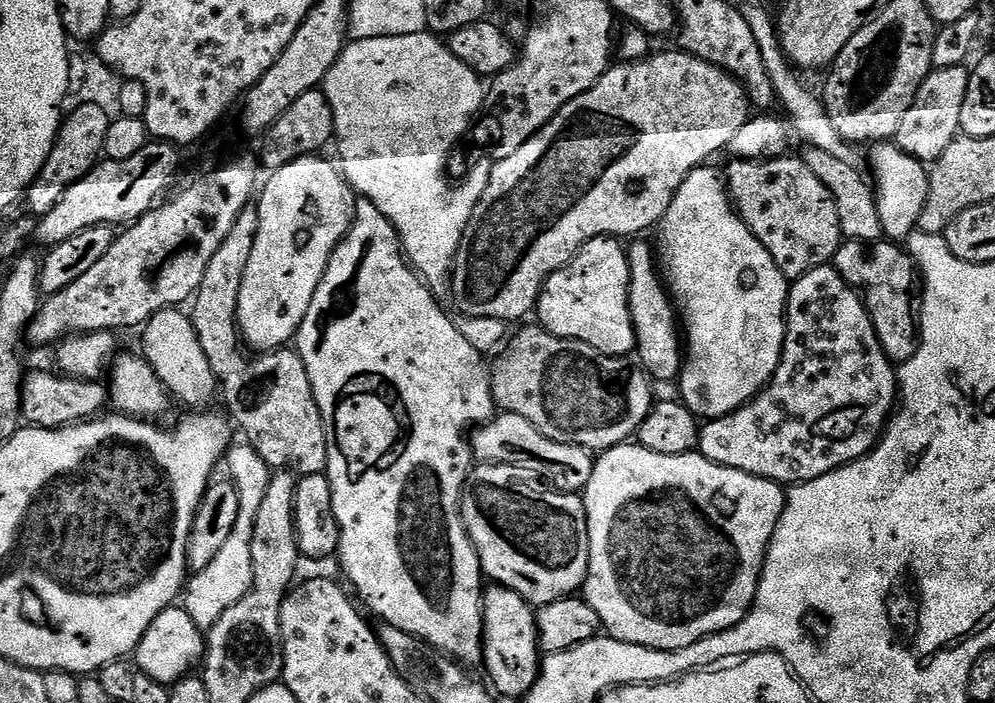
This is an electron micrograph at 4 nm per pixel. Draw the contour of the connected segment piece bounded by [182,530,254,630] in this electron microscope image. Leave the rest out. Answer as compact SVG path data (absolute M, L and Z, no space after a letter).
M237 530L226 538L226 546L218 550L214 562L206 566L206 570L195 573L187 581L186 591L182 596L182 607L194 618L194 622L202 630L213 628L218 622L218 618L234 602L238 602L252 588L254 578L254 566L252 565L252 555L249 546L250 536L247 531Z

